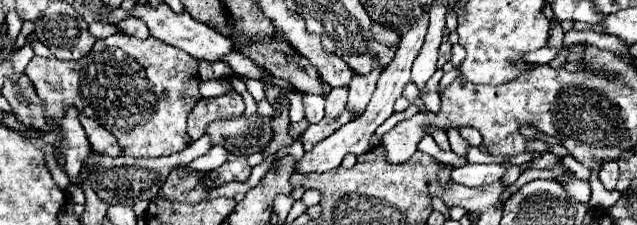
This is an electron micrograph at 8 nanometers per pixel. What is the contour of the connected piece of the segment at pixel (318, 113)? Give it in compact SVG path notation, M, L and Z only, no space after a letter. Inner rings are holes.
M292 87L292 91L294 91L294 93L298 93L298 95L302 95L305 118L307 119L309 124L316 124L324 118L325 107L324 97L322 97L322 95L306 95L306 93L300 93L300 91L298 91L298 89L294 89L294 87ZM311 115L313 117L308 117Z

